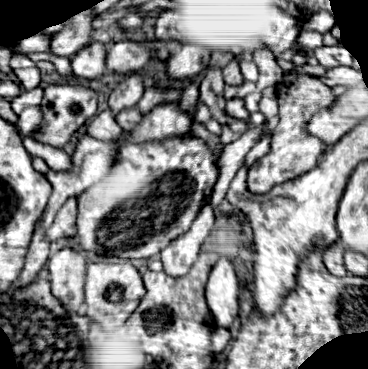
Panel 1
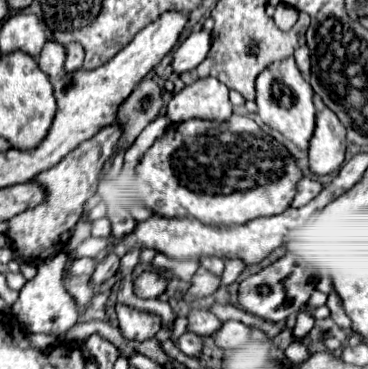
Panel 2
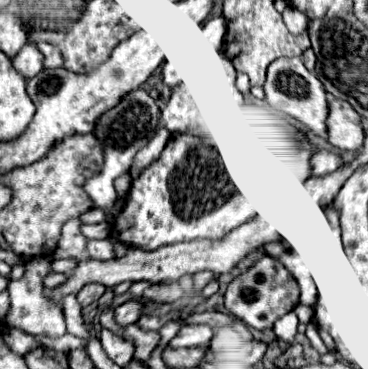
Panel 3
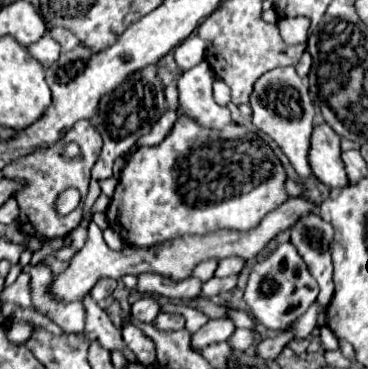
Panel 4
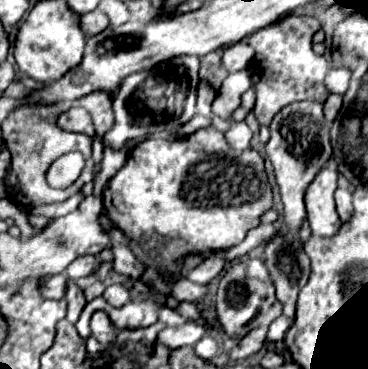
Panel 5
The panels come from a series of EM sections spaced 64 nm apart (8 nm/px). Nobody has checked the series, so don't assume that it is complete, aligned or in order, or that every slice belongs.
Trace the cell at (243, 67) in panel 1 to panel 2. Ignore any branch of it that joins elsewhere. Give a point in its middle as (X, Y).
(82, 267)

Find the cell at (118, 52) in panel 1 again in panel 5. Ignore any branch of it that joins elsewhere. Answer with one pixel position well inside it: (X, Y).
(188, 335)

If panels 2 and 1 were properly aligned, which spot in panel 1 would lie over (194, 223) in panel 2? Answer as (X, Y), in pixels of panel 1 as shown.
(156, 148)

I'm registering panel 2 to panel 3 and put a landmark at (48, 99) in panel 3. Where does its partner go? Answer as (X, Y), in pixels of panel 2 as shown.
(71, 94)

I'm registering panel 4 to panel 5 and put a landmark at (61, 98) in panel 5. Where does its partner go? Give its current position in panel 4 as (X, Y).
(46, 136)

